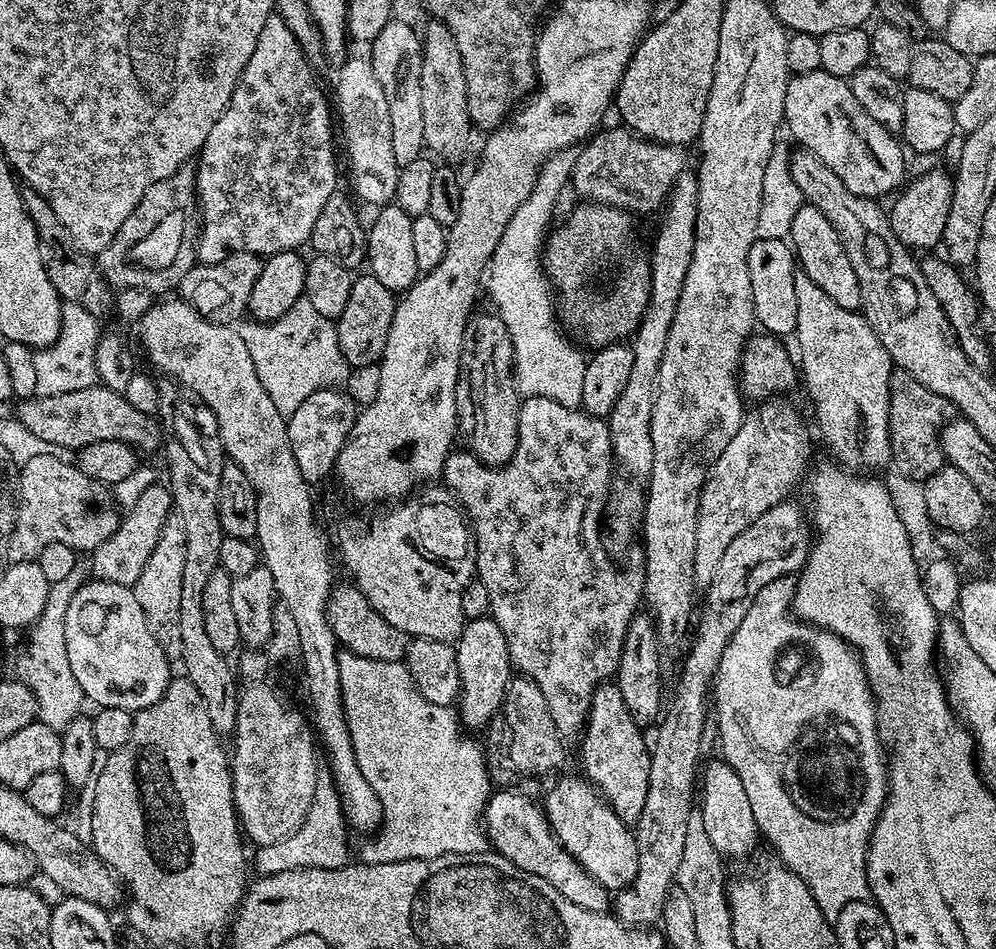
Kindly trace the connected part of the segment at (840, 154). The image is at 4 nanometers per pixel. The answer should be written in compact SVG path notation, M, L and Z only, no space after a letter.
M823 70L793 75L786 90L784 124L792 131L795 143L830 166L842 178L846 190L854 194L881 198L887 192L895 193L905 183L905 149L901 141L862 110L851 83L843 76Z

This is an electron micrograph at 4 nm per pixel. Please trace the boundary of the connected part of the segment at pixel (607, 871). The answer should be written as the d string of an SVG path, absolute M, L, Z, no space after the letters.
M561 775L556 785L542 800L548 821L560 844L592 876L609 890L627 888L638 874L638 846L633 829L614 814L614 810L587 779Z

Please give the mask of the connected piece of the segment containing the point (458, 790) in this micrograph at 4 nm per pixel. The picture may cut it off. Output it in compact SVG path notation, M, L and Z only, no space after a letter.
M344 650L338 655L338 670L340 671L340 685L342 686L342 698L344 699L344 717L350 730L350 738L354 742L354 754L358 758L358 766L370 782L370 786L378 794L380 805L384 808L382 827L371 837L372 840L361 850L359 859L366 864L389 864L392 860L433 860L439 856L445 856L448 852L454 854L474 854L475 852L489 851L488 833L483 826L484 807L494 792L491 777L488 776L487 758L485 749L478 739L471 740L460 733L461 721L452 708L446 706L434 706L434 702L428 702L422 698L422 694L416 689L416 683L412 681L412 675L404 662L378 662L370 658L355 656L353 652Z

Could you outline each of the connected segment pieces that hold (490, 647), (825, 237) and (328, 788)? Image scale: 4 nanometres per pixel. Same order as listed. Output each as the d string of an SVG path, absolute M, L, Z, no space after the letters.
M487 615L467 621L454 647L460 675L458 716L467 727L469 724L480 730L490 723L493 715L503 709L504 695L514 675L506 634L502 632L502 626L491 615Z
M805 202L794 216L794 226L790 233L792 251L798 261L799 269L808 275L842 310L860 312L862 309L862 286L858 286L858 274L846 258L846 250L838 238L838 230L830 226L826 214L814 205Z
M326 764L317 765L314 799L302 826L290 838L270 846L258 846L254 866L259 875L269 876L282 870L298 868L340 869L350 862L348 846L348 821L343 799Z

